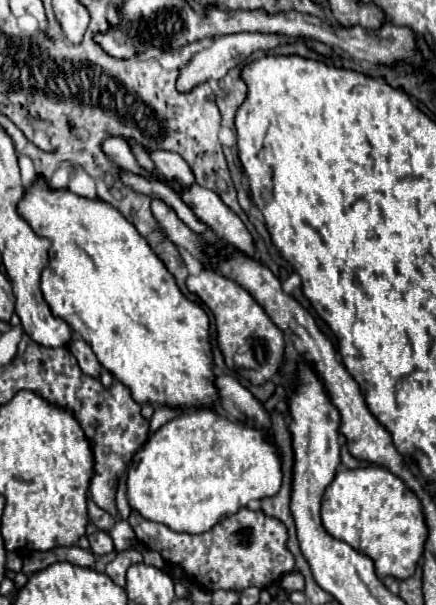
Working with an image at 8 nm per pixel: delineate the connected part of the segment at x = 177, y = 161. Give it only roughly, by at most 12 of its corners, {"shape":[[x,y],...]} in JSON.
{"shape":[[150,151],[156,171],[194,183],[188,163],[178,153]]}

